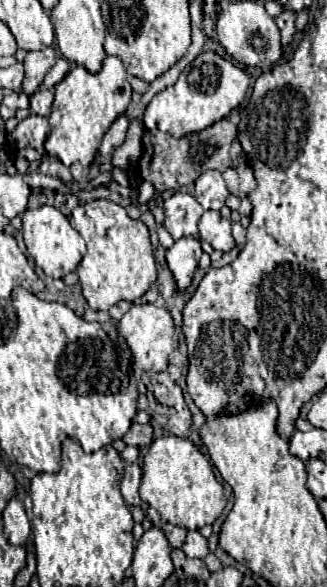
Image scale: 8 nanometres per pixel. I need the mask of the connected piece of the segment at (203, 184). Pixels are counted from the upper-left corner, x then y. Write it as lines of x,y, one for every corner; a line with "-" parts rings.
219,170
205,172
195,180
195,198
205,210
221,210
225,206
227,196
229,190

